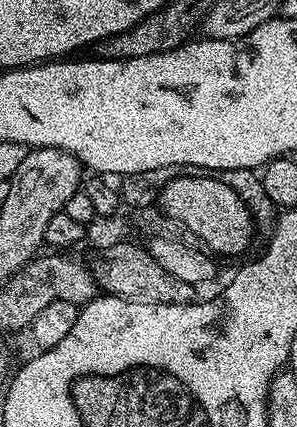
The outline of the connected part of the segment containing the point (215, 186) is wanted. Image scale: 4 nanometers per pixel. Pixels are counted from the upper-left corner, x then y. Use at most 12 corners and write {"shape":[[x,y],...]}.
{"shape":[[217,175],[169,180],[157,207],[211,253],[250,244],[250,210]]}

